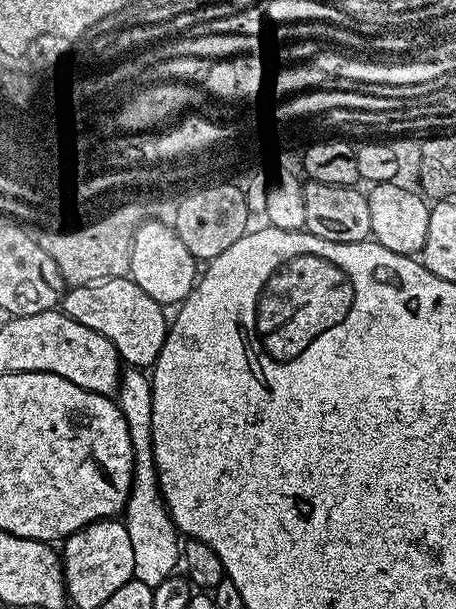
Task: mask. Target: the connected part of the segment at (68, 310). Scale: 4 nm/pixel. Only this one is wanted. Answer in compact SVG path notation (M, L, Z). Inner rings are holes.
M127 276L68 287L63 293L61 310L73 318L73 322L81 322L81 326L89 326L89 330L105 334L105 338L109 338L118 350L124 365L140 370L150 369L161 354L161 346L165 346L169 316L163 313L166 312L164 305L149 298L149 294L145 294L145 290Z

